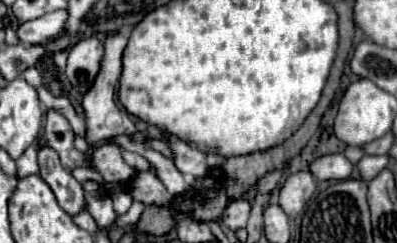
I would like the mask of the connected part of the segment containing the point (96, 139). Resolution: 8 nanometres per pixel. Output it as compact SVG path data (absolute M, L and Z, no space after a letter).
M115 33L115 35L109 35L107 41L105 41L105 57L103 57L103 65L101 65L101 71L95 79L95 85L85 93L83 97L83 115L85 115L85 141L89 143L89 149L87 149L87 155L91 155L95 151L95 143L101 143L103 139L109 139L113 135L119 135L121 131L125 133L131 133L135 131L135 125L131 123L129 115L123 113L115 101L113 101L113 95L115 95L115 85L121 77L121 57L123 57L123 51L125 51L125 45L127 45L127 39L121 35L121 33Z

